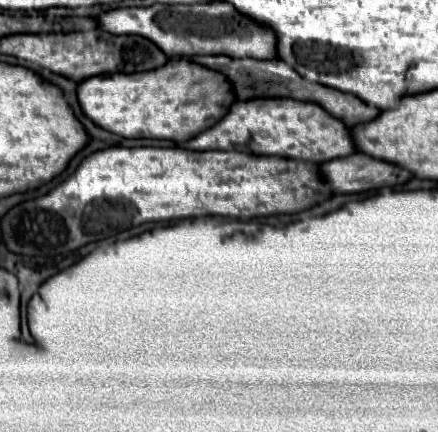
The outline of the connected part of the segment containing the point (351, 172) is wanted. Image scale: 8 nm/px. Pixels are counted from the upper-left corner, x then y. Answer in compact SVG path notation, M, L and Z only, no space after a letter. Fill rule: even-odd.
M362 152L330 160L320 168L334 192L368 192L384 186L406 184L414 178L408 170Z

